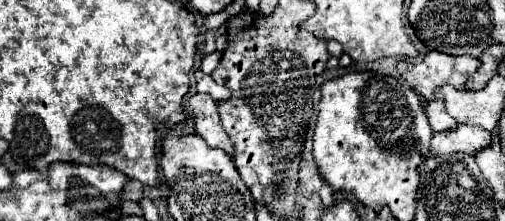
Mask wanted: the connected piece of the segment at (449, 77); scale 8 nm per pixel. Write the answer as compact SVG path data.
M428 52L420 64L398 62L398 74L406 84L426 100L436 98L436 88L446 84L466 90L466 80L480 68L480 60L472 56L448 56Z

